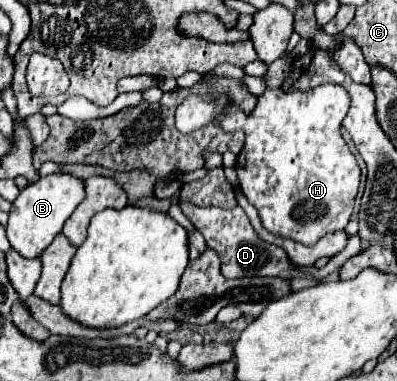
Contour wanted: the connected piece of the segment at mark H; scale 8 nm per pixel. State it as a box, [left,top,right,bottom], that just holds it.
[176,84,360,246]

